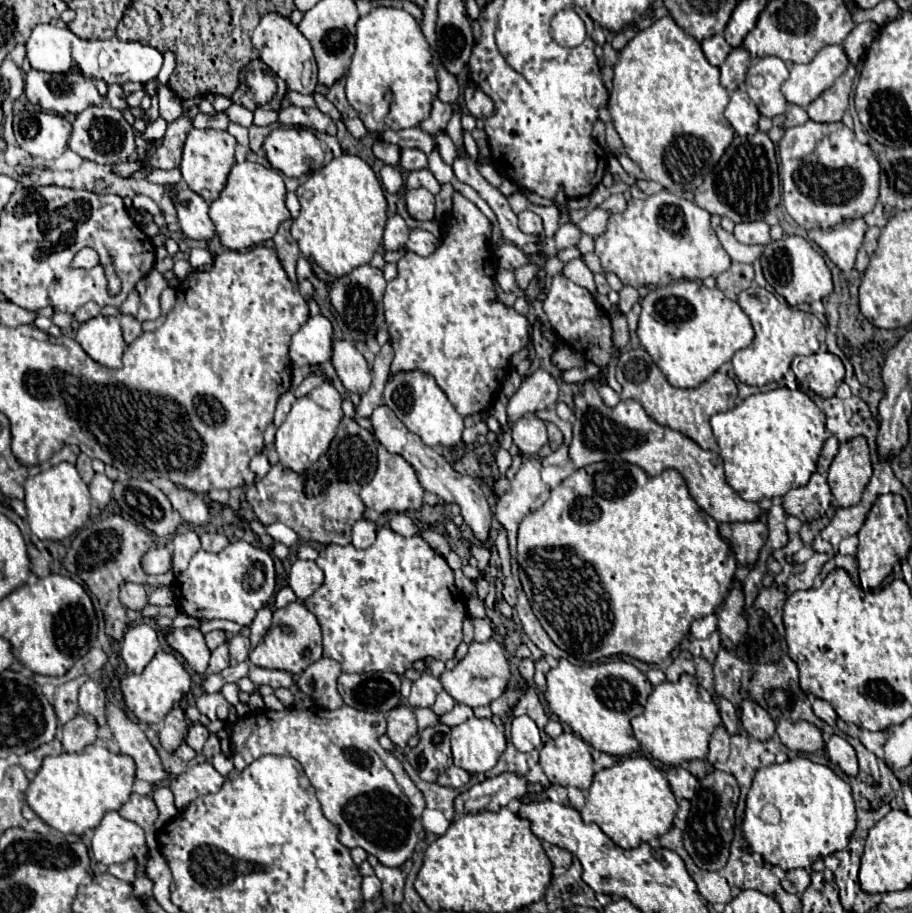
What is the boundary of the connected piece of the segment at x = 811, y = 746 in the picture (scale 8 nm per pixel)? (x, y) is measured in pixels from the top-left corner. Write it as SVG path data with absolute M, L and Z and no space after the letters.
M780 718L776 720L776 734L780 736L780 742L794 752L816 752L824 748L822 732L806 720L794 722Z

